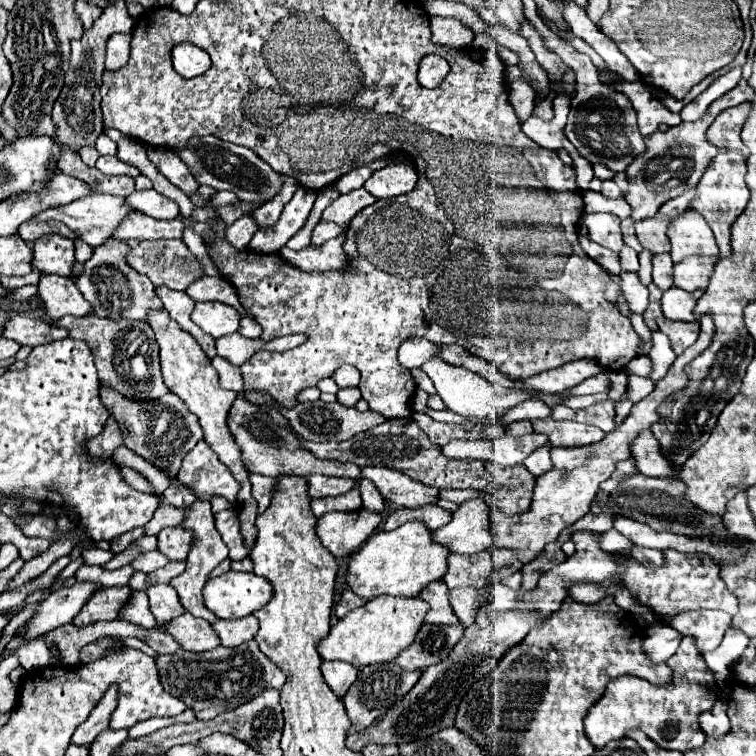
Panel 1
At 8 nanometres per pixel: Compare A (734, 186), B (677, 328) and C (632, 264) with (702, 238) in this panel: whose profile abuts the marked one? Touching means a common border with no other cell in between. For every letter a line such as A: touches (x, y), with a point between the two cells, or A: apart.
A: touches (710, 229)
B: apart
C: apart

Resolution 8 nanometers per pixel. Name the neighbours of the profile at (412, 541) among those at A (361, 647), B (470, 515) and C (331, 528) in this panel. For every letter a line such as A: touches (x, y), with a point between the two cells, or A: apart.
A: touches (392, 595)
B: touches (440, 543)
C: touches (363, 545)

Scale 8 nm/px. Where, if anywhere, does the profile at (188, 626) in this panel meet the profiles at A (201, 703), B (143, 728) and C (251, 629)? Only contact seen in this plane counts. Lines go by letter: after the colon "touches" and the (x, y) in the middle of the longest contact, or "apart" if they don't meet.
A: touches (201, 651)
B: apart
C: touches (216, 633)

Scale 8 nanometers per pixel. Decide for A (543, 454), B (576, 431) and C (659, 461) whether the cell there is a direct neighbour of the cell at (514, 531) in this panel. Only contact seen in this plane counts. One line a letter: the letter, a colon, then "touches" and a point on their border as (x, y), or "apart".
A: touches (552, 463)
B: touches (581, 445)
C: touches (634, 440)

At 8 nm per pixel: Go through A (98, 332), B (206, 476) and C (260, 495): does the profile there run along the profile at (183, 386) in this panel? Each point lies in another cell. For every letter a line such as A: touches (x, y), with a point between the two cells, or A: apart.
A: touches (159, 354)
B: touches (226, 467)
C: touches (252, 494)

